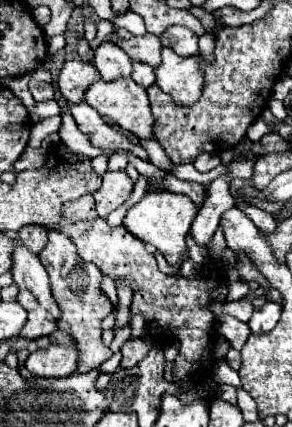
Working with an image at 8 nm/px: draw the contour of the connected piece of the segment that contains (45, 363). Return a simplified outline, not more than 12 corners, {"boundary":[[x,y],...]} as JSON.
{"boundary":[[50,345],[24,365],[34,377],[68,377],[76,371],[72,347]]}

